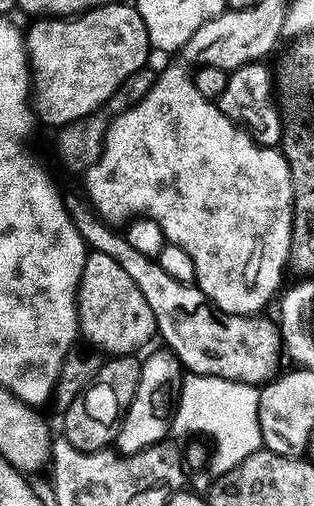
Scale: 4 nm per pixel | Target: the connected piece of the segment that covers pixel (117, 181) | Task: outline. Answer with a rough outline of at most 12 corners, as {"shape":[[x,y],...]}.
{"shape":[[181,68],[83,173],[153,220],[214,308],[282,291],[293,183]]}

